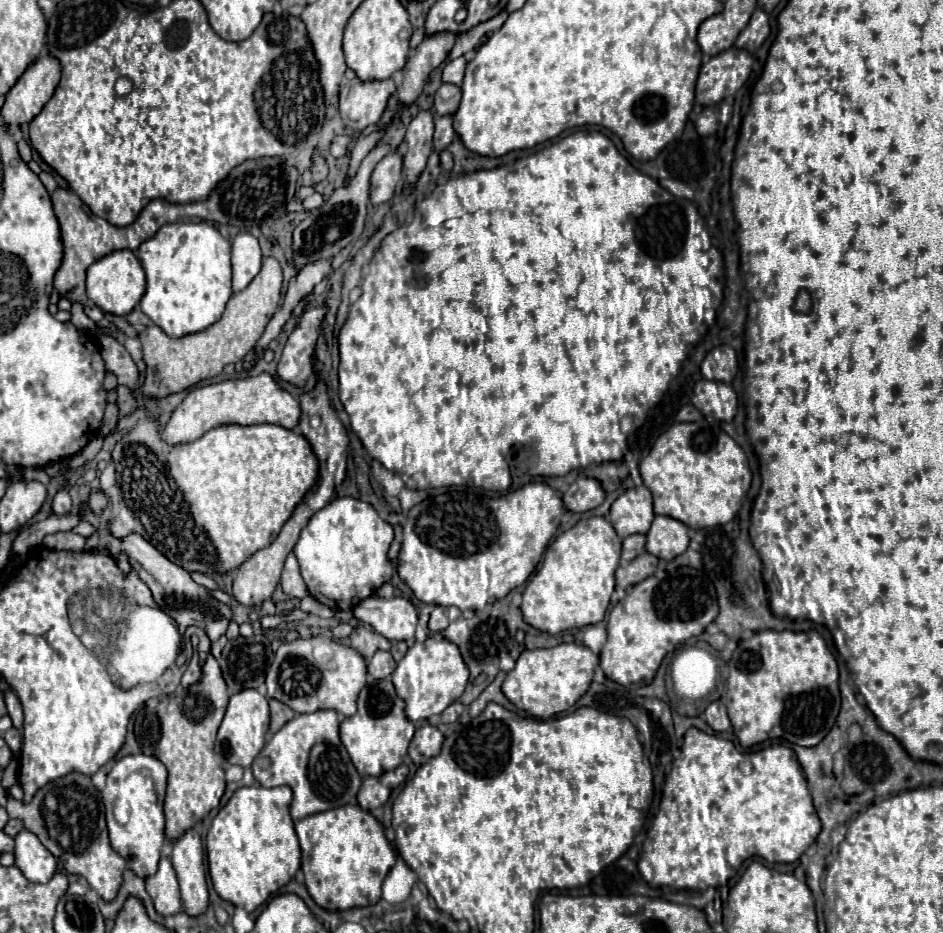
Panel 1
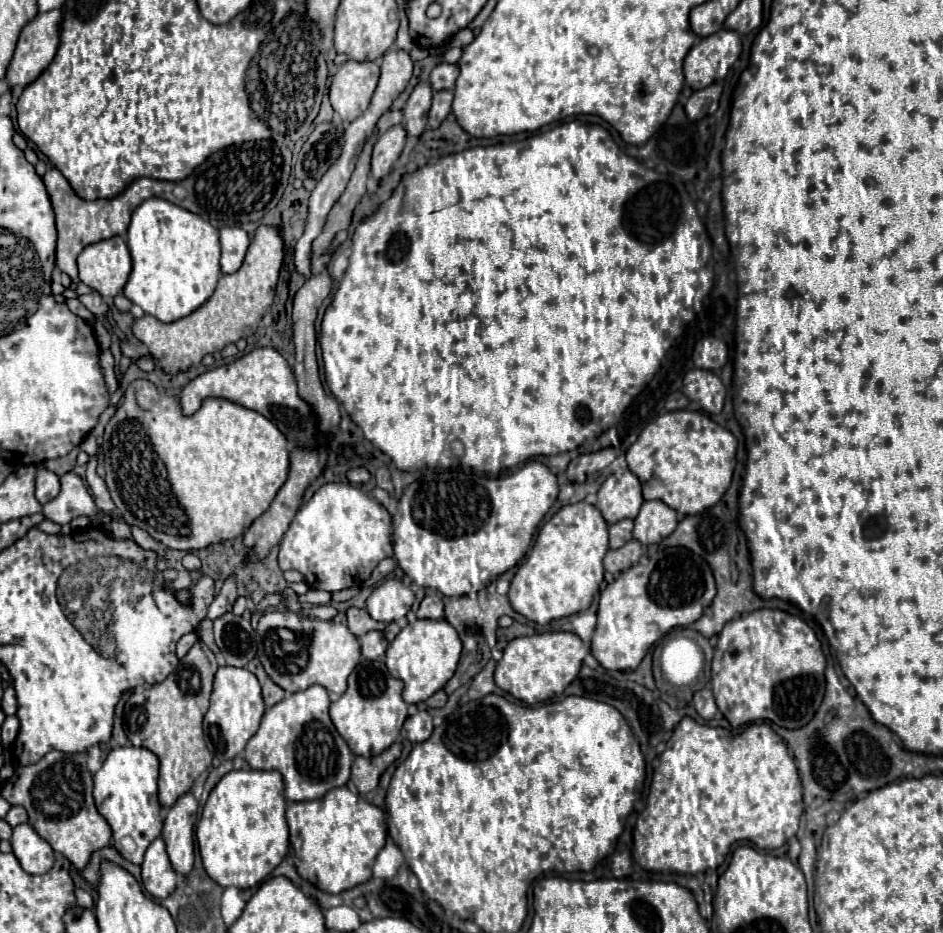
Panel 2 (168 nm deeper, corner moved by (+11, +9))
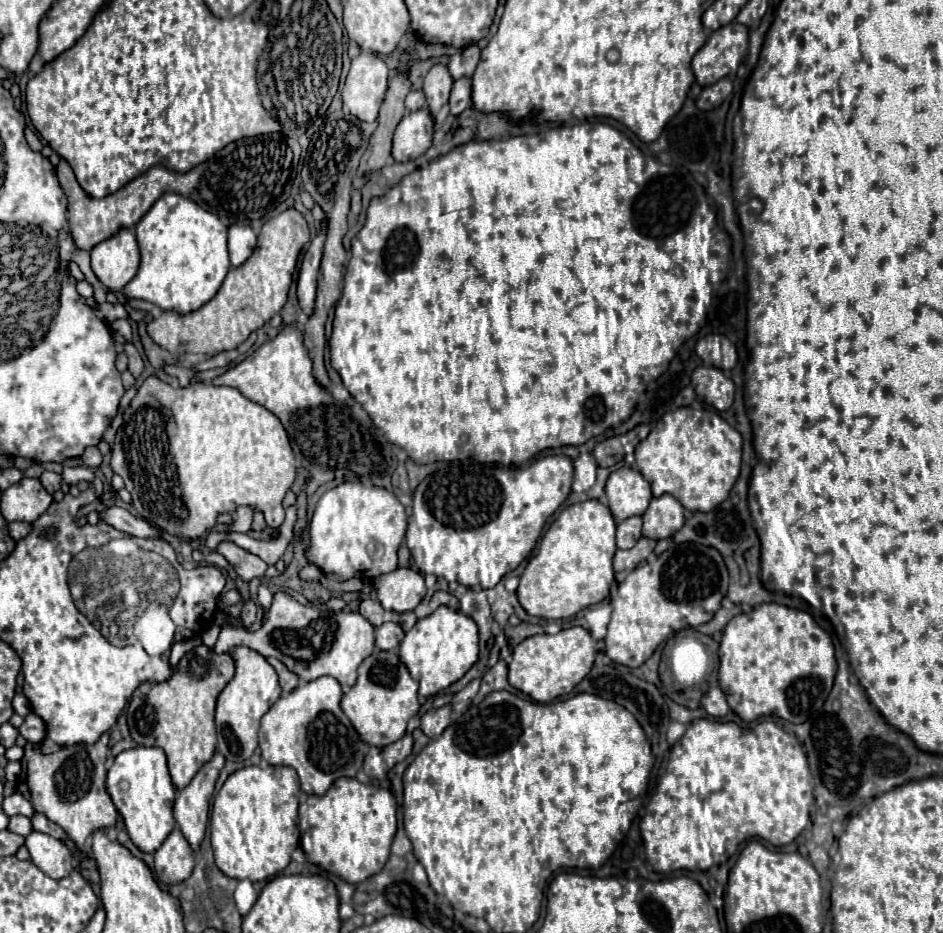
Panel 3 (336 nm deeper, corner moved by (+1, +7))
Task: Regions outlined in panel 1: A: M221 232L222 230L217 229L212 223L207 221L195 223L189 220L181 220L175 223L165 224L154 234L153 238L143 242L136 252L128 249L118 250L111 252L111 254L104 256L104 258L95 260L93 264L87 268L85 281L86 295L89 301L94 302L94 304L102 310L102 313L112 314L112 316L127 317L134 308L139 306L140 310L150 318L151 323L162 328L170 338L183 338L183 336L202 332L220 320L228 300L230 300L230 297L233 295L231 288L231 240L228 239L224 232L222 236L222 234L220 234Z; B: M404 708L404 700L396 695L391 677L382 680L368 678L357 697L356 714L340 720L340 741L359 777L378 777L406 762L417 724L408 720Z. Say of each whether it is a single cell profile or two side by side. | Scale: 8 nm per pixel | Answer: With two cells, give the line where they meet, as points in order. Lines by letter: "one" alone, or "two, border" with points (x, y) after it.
A: two, border (136, 252), (136, 257), (141, 264), (145, 277), (145, 291), (138, 305)
B: one

